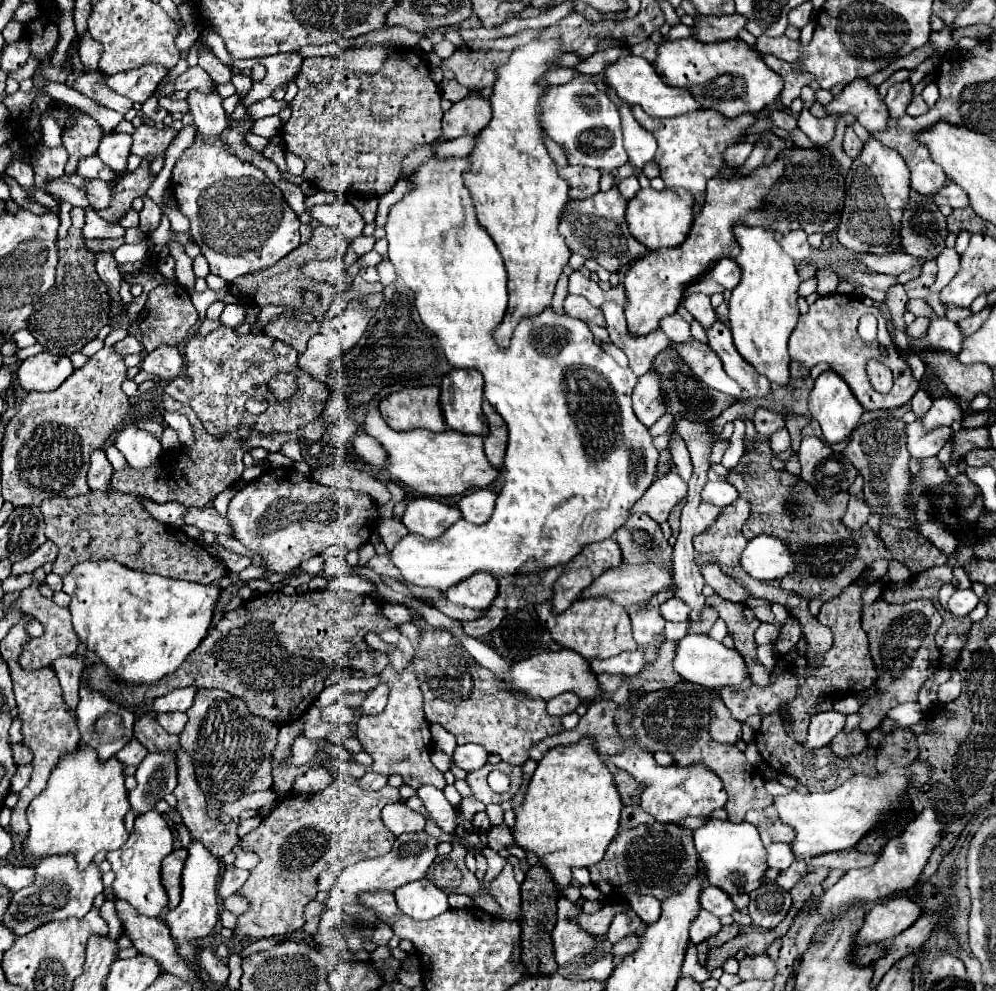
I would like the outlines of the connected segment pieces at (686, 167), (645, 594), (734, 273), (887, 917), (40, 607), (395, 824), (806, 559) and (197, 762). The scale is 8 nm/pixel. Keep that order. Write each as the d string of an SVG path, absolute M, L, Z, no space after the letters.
M638 105L632 107L634 119L648 129L656 141L658 141L658 151L656 151L656 163L660 165L660 177L664 179L666 187L684 187L696 197L694 213L700 211L702 207L702 195L706 191L708 179L718 175L720 169L726 167L722 153L734 145L738 139L742 139L744 129L748 129L756 119L754 115L740 115L740 117L724 117L718 111L694 111L686 113L680 117L670 117L670 119L656 119L644 113Z
M618 565L604 571L580 597L606 597L616 605L628 607L666 589L666 585L672 585L672 573L668 569L658 565Z
M724 257L722 261L716 263L716 267L710 271L714 273L714 277L718 279L718 283L722 283L728 291L732 291L738 283L740 283L740 265L734 259Z
M898 895L892 899L882 899L866 913L858 939L862 943L888 941L890 937L896 937L898 933L908 929L920 917L920 913L922 907L910 897Z
M32 583L28 589L24 589L22 597L12 607L18 607L18 609L34 615L34 619L38 619L46 627L46 631L44 631L42 637L31 639L25 645L22 655L20 655L20 665L24 669L42 669L42 667L52 665L62 655L74 655L76 653L78 635L74 633L74 627L72 627L72 621L70 621L70 611L54 605L52 599L42 597L40 591L38 591L38 587L36 587L36 583Z
M394 803L384 807L384 825L400 837L402 833L416 833L422 831L426 825L426 817L412 811L406 803Z
M756 435L754 441L748 441L746 449L744 449L744 455L740 457L738 465L732 467L728 471L728 483L732 483L740 497L748 499L752 503L752 513L750 513L750 519L746 521L744 525L744 537L750 541L752 537L758 537L760 533L766 533L766 535L778 535L786 541L788 549L794 553L794 559L798 563L798 571L792 573L790 577L782 579L782 589L786 591L792 591L796 595L800 595L802 599L810 601L810 599L818 599L822 603L838 597L852 581L856 581L860 577L860 573L870 567L876 559L884 557L884 559L892 559L892 555L888 553L888 549L884 547L882 539L876 537L876 533L870 529L870 527L864 527L862 531L850 531L844 523L842 523L842 517L846 513L846 505L848 505L848 493L842 491L842 493L836 493L834 497L830 499L822 499L818 497L818 493L806 483L802 481L800 477L794 477L790 475L788 471L776 471L772 465L772 447L770 447L770 439L766 435Z
M200 689L186 715L188 723L180 733L180 745L190 755L198 785L208 799L234 803L242 795L272 787L272 751L280 731L276 723L252 715L246 703L218 689Z

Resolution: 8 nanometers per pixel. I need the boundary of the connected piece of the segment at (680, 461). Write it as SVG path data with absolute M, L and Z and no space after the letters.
M674 425L668 429L670 433L670 443L668 443L668 451L672 455L672 461L674 461L674 467L678 471L678 475L688 481L690 475L692 475L692 463L690 463L690 455L688 455L688 449L686 449L686 443L684 439L676 433Z

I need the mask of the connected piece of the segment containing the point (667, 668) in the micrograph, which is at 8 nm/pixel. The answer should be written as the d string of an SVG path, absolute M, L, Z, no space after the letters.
M664 641L660 657L654 665L648 665L646 671L638 673L636 677L628 677L630 691L642 687L642 691L660 691L660 689L672 689L676 683L682 683L684 679L672 669L672 659L676 655L676 641Z

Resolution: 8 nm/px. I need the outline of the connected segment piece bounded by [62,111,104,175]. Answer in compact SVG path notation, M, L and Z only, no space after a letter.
M74 111L70 119L70 129L64 133L64 145L70 153L70 161L66 165L66 173L76 173L78 159L94 155L98 151L98 145L104 137L102 127L98 125L96 119L82 111Z

